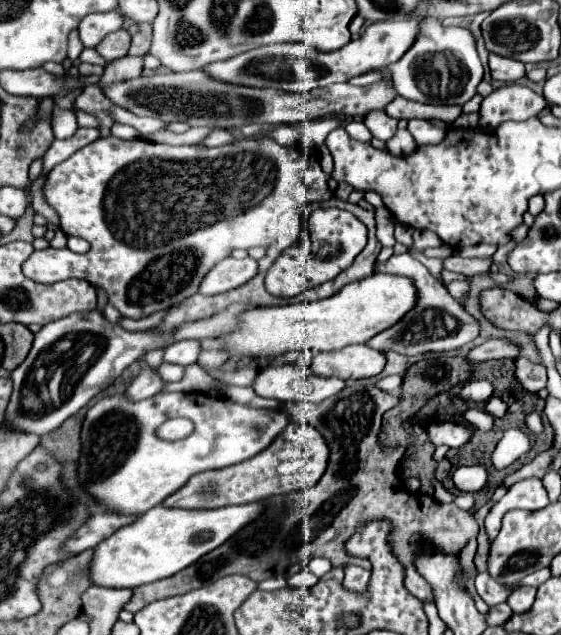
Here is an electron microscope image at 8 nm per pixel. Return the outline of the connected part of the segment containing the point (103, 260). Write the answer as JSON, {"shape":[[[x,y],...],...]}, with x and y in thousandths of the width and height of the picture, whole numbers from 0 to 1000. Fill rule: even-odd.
{"shape":[[[191,214],[191,217],[176,217],[169,224],[162,224],[159,230],[152,230],[148,236],[137,236],[127,249],[119,249],[116,255],[102,258],[87,274],[84,274],[84,287],[80,287],[80,299],[77,309],[84,315],[87,324],[94,324],[109,343],[109,356],[112,365],[119,372],[141,372],[152,375],[162,384],[162,394],[155,400],[134,400],[123,392],[96,392],[87,389],[80,394],[62,394],[52,409],[41,416],[41,431],[62,444],[77,444],[77,447],[91,447],[91,444],[112,443],[127,438],[155,441],[169,450],[180,450],[191,466],[194,476],[216,491],[216,498],[223,501],[237,501],[248,504],[255,498],[266,498],[273,491],[283,488],[298,488],[305,482],[312,482],[316,476],[326,476],[330,469],[344,466],[362,441],[362,435],[398,406],[405,406],[412,400],[412,394],[419,391],[433,391],[444,394],[451,387],[480,387],[490,381],[494,375],[494,346],[504,334],[512,331],[529,331],[537,324],[544,324],[547,318],[572,318],[572,315],[586,315],[594,309],[594,302],[583,293],[583,277],[572,268],[569,258],[569,239],[565,233],[547,233],[547,230],[501,230],[494,227],[487,217],[444,217],[444,220],[422,220],[415,227],[401,227],[401,230],[387,230],[387,233],[369,233],[369,230],[298,230],[298,227],[276,227],[276,224],[262,224],[262,220],[216,220],[205,214]]]}

